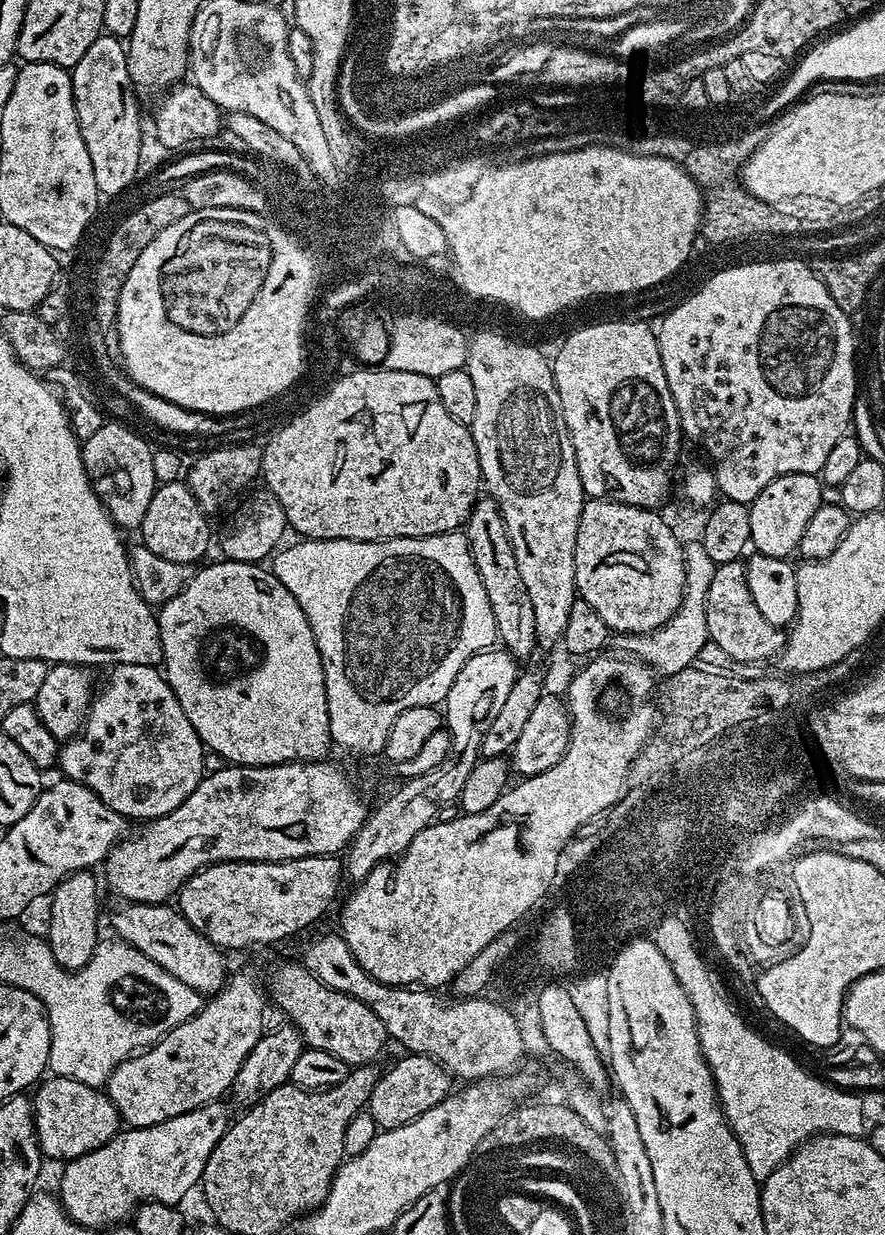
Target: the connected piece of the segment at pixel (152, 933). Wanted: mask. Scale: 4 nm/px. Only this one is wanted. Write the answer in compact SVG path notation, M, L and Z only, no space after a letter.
M124 902L119 906L121 908L112 916L112 928L116 931L113 933L119 939L137 948L143 956L150 958L150 962L162 966L162 970L174 974L178 982L190 986L195 992L215 994L224 987L225 953L217 948L214 942L207 940L201 932L194 930L194 926L186 922L179 907L168 902L162 904Z

